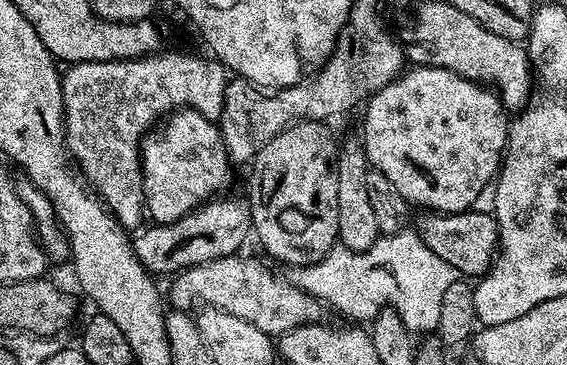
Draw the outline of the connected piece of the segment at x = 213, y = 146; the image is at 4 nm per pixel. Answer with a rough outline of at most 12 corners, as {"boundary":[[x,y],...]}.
{"boundary":[[194,109],[141,143],[148,216],[183,219],[228,190],[221,130]]}

